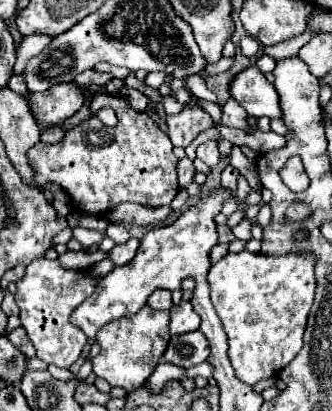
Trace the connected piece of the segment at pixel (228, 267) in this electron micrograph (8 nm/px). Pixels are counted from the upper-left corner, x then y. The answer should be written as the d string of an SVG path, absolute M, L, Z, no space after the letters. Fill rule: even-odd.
M228 253L218 263L214 263L208 271L208 285L210 285L210 299L212 305L222 319L224 331L228 335L228 357L236 371L236 377L246 383L254 385L262 379L276 377L282 367L286 367L302 349L302 335L306 327L306 317L310 313L314 301L314 257L310 253L302 255L282 255L270 257L262 253Z

